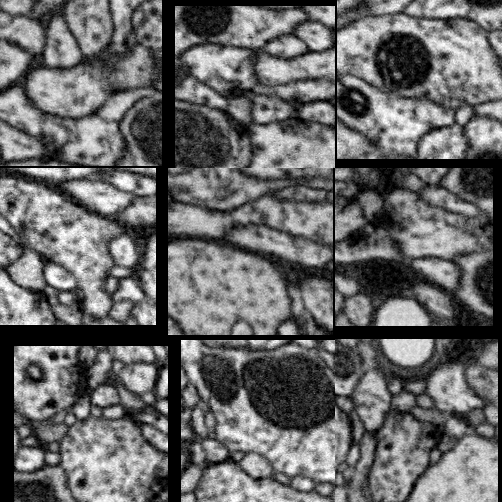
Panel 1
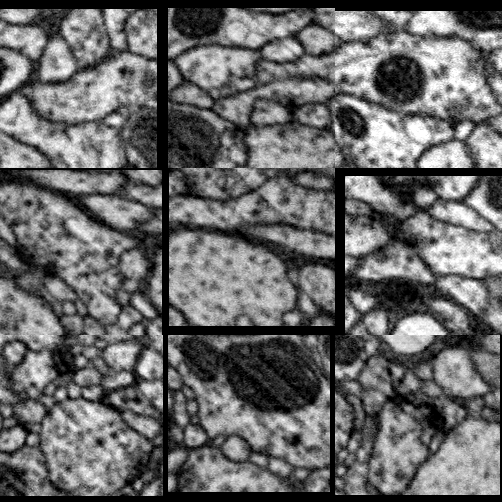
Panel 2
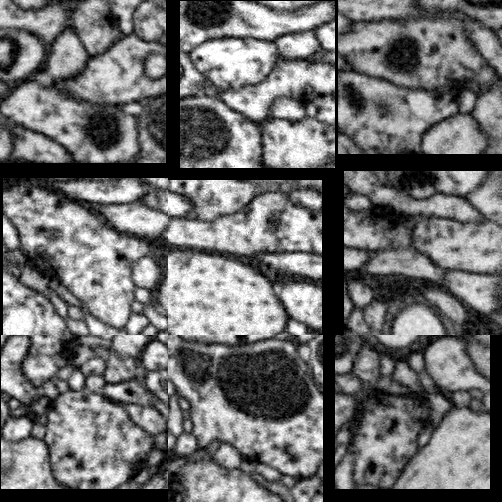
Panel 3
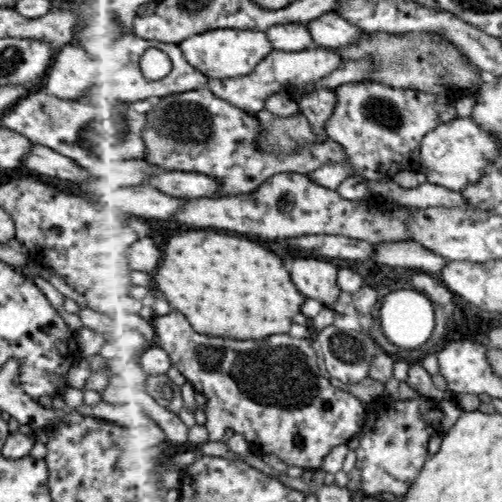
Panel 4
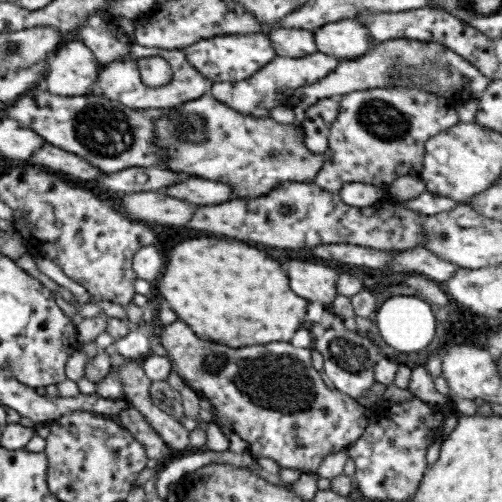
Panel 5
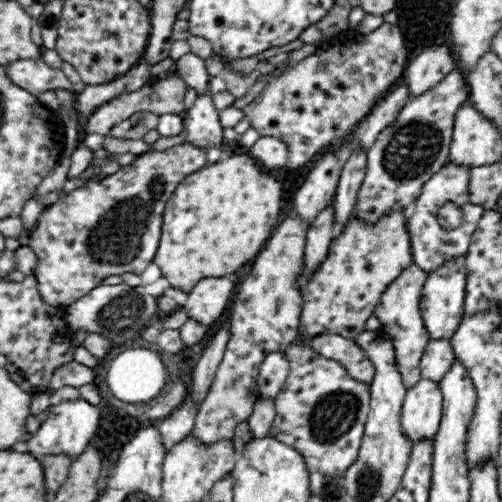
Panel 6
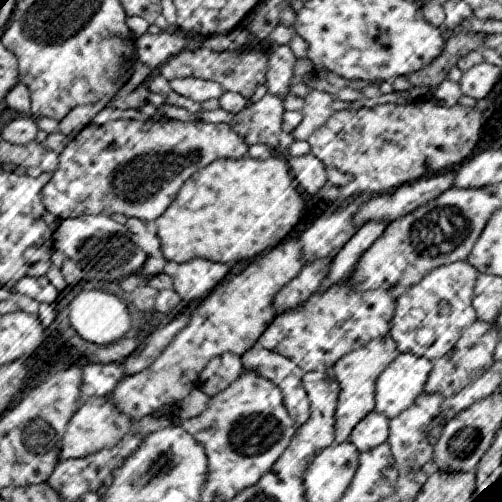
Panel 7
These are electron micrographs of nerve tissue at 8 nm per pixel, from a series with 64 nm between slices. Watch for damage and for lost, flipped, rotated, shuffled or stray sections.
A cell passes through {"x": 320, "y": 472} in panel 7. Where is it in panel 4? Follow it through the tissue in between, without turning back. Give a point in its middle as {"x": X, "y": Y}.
{"x": 332, "y": 30}

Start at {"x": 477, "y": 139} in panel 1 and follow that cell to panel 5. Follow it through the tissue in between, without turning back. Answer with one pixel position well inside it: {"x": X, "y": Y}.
{"x": 499, "y": 110}

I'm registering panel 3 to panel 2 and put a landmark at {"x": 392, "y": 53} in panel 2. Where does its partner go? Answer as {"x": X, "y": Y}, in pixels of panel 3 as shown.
{"x": 395, "y": 29}

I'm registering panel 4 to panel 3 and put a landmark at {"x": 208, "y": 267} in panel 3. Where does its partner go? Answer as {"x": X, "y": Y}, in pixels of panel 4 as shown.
{"x": 221, "y": 248}

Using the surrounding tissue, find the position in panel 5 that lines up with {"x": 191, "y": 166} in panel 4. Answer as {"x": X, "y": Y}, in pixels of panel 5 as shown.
{"x": 191, "y": 173}

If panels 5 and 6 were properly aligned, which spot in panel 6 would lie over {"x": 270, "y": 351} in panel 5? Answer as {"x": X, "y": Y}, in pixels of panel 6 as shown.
{"x": 150, "y": 238}

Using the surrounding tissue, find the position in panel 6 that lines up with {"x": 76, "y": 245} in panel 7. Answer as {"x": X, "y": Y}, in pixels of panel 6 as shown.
{"x": 91, "y": 322}

